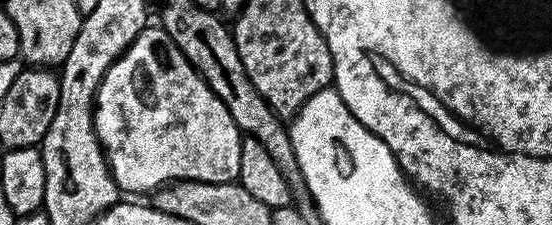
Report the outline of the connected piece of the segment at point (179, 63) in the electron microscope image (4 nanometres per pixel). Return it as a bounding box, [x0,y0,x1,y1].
[93,26,242,194]

